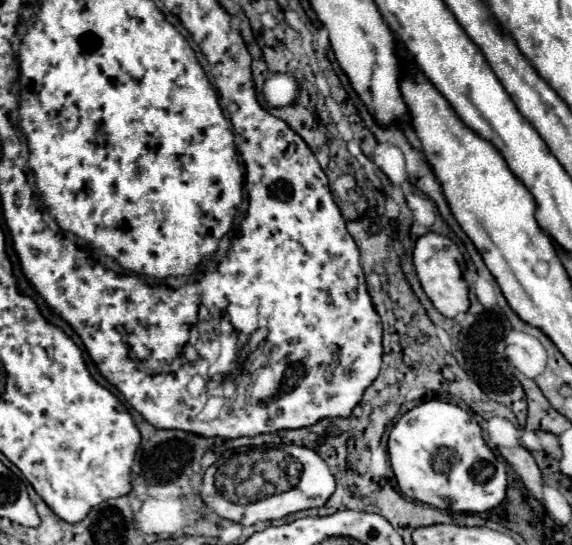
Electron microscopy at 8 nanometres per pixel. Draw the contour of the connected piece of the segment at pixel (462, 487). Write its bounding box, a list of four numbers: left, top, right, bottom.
[388,399,506,513]

